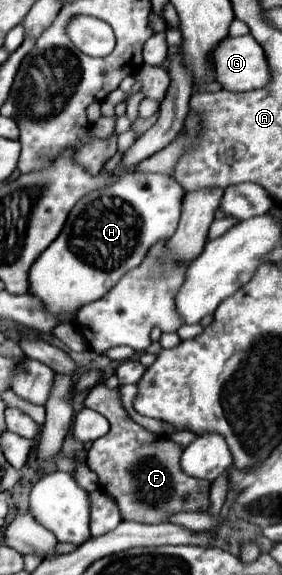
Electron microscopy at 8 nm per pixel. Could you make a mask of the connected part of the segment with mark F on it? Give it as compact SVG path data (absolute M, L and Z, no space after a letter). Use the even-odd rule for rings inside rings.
M97 384L87 394L85 408L103 414L111 424L111 430L103 438L97 438L87 452L87 466L99 476L101 490L117 502L123 520L163 524L169 522L169 514L209 512L211 484L181 470L179 460L183 448L177 446L177 442L163 434L149 432L131 420L127 410L121 406L119 388L111 390L107 384Z

